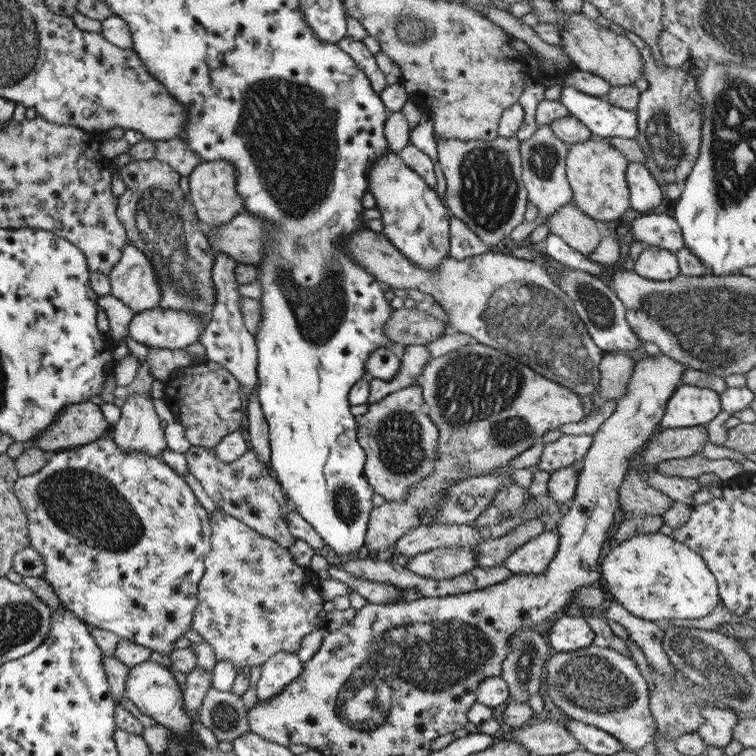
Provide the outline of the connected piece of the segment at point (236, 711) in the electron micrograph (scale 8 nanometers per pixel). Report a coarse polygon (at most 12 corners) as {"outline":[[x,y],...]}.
{"outline":[[213,686],[200,722],[219,741],[250,731],[244,700]]}

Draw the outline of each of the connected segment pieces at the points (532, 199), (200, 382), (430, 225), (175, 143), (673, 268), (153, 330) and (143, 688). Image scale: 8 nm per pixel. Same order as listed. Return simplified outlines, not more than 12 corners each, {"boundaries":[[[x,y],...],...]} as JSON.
{"boundaries":[[[548,125],[520,142],[527,200],[543,224],[572,203],[570,145]],[[209,360],[178,370],[163,398],[188,442],[239,430],[242,386]],[[397,153],[367,170],[387,239],[422,270],[450,252],[449,209]],[[178,137],[156,140],[155,158],[188,176],[203,160]],[[648,245],[633,269],[644,278],[680,275],[674,251]],[[157,307],[136,313],[128,337],[179,350],[198,342],[206,319]],[[133,666],[125,696],[178,736],[192,735],[168,667]]]}

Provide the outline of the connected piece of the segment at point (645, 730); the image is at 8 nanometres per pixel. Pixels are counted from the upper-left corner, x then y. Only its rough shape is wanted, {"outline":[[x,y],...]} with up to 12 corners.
{"outline":[[557,651],[548,696],[626,751],[655,740],[648,682],[629,656]]}

